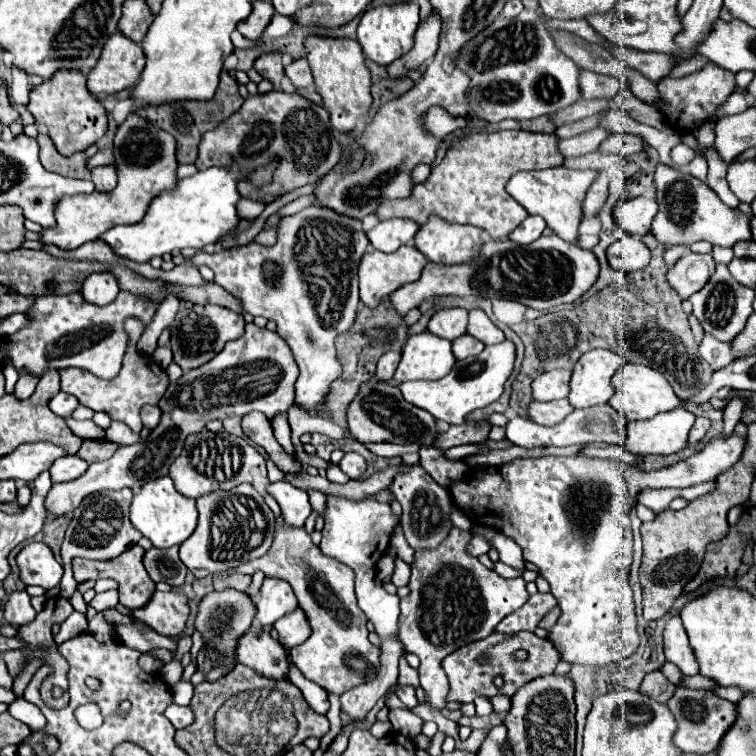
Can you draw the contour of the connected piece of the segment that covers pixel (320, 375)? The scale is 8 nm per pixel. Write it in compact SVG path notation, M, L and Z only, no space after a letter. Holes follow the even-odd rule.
M308 206L306 210L280 220L278 242L274 246L248 244L242 248L218 250L214 254L198 252L186 262L198 268L212 268L216 274L214 282L238 298L244 312L264 316L278 324L278 334L288 342L300 368L294 404L312 414L324 412L330 384L342 374L334 340L354 324L360 302L356 270L366 250L368 238L360 220L336 216L336 212L328 208ZM266 264L280 268L282 274L278 280L264 282Z

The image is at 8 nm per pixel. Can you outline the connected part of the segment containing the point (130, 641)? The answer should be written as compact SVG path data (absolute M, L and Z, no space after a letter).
M132 620L132 624L122 624L116 628L116 634L120 638L120 642L124 646L130 646L134 650L140 650L142 654L146 652L152 652L152 650L158 650L158 648L164 648L168 652L176 652L176 642L172 638L166 638L166 636L160 636L156 632L152 632L152 628L148 626L140 626L136 620Z

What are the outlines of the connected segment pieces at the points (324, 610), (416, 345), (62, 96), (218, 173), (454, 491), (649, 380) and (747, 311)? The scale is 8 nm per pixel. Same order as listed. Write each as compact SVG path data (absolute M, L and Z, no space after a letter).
M280 516L276 520L272 548L262 558L244 562L236 570L244 574L262 570L266 576L284 578L294 588L298 606L310 620L312 636L304 644L290 648L290 658L308 680L340 696L346 690L376 678L380 668L380 650L368 640L366 616L356 604L354 572L346 564L324 556L320 548L312 544L310 534L304 528L292 528L284 524Z
M430 332L414 334L402 348L402 360L394 380L440 380L452 370L454 362L456 358L448 340Z
M56 72L52 80L36 86L30 92L28 110L32 112L36 122L46 128L56 150L64 156L84 152L90 144L98 142L106 134L108 114L104 106L88 92L86 76L82 76L80 72Z
M238 164L230 170L214 166L178 180L172 190L166 190L152 200L138 224L110 228L100 236L100 240L106 242L116 256L132 262L150 262L152 258L164 256L172 250L204 248L206 244L218 242L224 232L234 230L240 222L236 216L236 202L242 198L236 190L238 172Z
M738 424L734 434L730 438L716 438L712 440L702 452L690 456L688 460L684 462L676 462L674 466L668 466L664 470L654 470L654 472L642 472L634 466L628 466L624 462L618 462L618 460L600 460L600 458L586 458L586 456L540 456L540 458L516 458L512 462L506 462L506 464L500 464L500 466L488 466L488 468L472 468L470 472L466 472L460 480L452 482L448 492L452 496L452 502L458 510L462 510L470 522L476 522L480 526L490 526L498 532L504 532L504 536L512 538L524 552L524 560L526 562L532 562L538 566L540 574L548 580L550 584L550 592L552 596L558 600L558 606L562 610L560 614L560 620L548 630L548 640L554 644L554 648L558 650L560 654L560 660L568 662L568 664L582 664L582 666L606 666L606 664L614 664L614 662L620 662L624 658L628 658L630 654L636 652L638 644L640 644L640 636L638 636L638 630L636 630L636 612L634 612L634 598L632 598L632 588L630 588L630 582L628 582L628 576L630 576L630 564L632 564L632 528L630 528L630 520L628 520L628 514L636 502L636 494L648 486L652 488L686 488L686 486L694 486L694 484L700 484L700 482L708 482L708 480L714 480L720 472L732 468L732 464L736 464L736 460L740 458L740 452L744 450L744 444L746 444L746 426L744 424Z
M624 362L622 368L614 374L612 386L614 386L614 396L610 398L608 404L612 404L628 422L648 420L648 418L654 418L656 414L670 412L676 406L680 406L680 400L674 394L668 380L660 372L656 372L654 368L648 368L648 366L642 366L642 364Z
M716 264L716 272L710 278L710 282L702 290L698 290L690 296L690 302L694 306L692 314L702 324L706 334L714 336L720 342L730 342L736 334L740 334L744 330L746 320L754 312L752 310L752 296L754 296L754 290L736 282L724 264Z

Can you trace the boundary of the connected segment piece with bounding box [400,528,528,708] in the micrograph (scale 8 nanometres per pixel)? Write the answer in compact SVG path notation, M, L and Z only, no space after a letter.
M452 528L448 540L444 540L444 544L440 544L440 548L416 552L416 560L414 560L412 576L410 576L410 584L408 584L410 594L400 600L400 640L402 640L406 652L412 652L420 658L420 668L418 668L420 686L426 690L428 702L434 708L444 708L444 704L446 704L444 696L448 694L448 678L440 666L442 660L448 654L452 654L456 648L490 636L494 632L496 624L504 616L522 608L522 604L528 600L526 582L522 578L514 578L514 580L500 578L494 570L488 570L486 566L482 566L478 562L478 558L472 558L464 552L468 542L470 542L470 532Z

